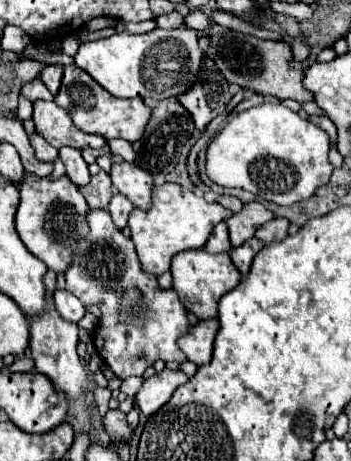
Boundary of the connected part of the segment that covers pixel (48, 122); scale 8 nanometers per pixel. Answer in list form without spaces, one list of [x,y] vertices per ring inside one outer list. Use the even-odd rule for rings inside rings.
[[[44,100],[34,102],[34,116],[36,116],[36,132],[56,148],[72,146],[84,150],[84,148],[102,148],[106,144],[106,138],[102,138],[100,134],[80,132],[74,126],[70,114],[56,102],[44,102]]]

